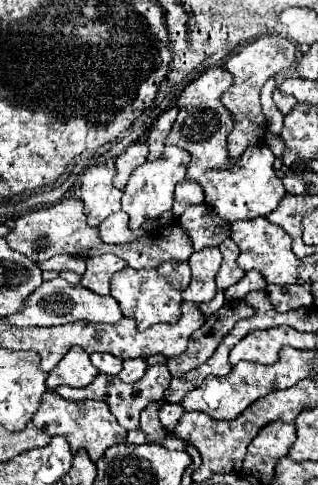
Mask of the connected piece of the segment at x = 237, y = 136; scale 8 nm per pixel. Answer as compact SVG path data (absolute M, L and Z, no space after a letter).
M263 35L257 41L245 45L239 53L235 53L225 63L225 69L235 79L233 85L221 97L223 105L229 109L229 113L233 117L233 123L235 123L233 131L229 133L229 139L227 139L227 153L231 157L229 165L233 165L249 145L259 143L263 139L263 135L267 133L267 121L265 121L263 111L261 111L261 87L269 77L273 77L279 71L291 67L295 57L297 57L297 47L291 41L287 41L285 37L279 37L279 35Z

